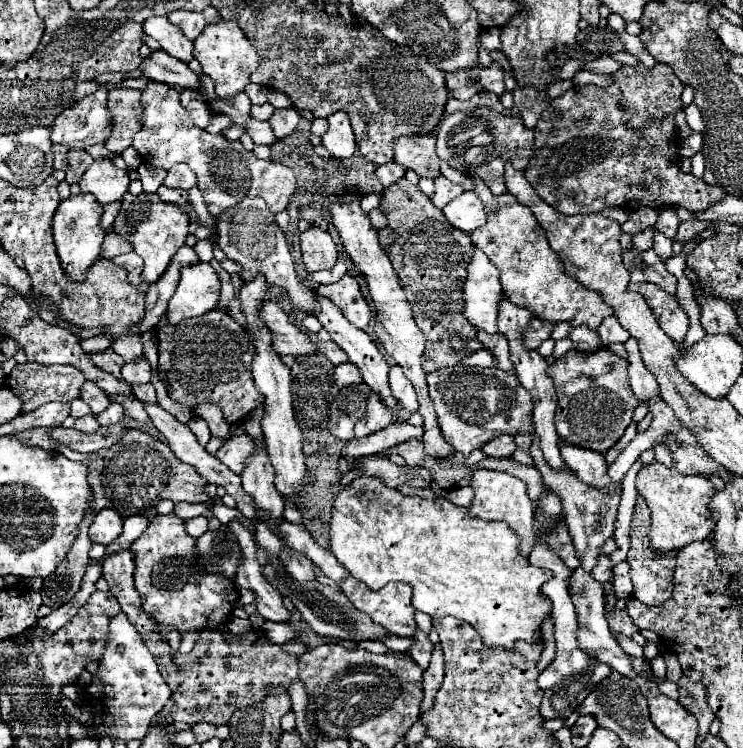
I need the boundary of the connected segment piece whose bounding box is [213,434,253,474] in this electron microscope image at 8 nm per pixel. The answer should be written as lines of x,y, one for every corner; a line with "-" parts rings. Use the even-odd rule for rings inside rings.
243,434
243,436
235,436
229,442
225,442
213,456
221,460
231,472
239,474
245,468
245,460
249,452
253,452
253,440
247,434

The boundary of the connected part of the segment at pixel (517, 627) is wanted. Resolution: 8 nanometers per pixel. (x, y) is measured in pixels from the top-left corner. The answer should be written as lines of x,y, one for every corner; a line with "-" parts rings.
377,478
353,480
335,500
331,518
331,552
349,570
351,576
379,590
389,582
407,582
413,586
413,606
419,612
435,616
455,616
469,622
489,648
513,650
517,640
535,644
543,642
541,624
551,618
551,602
543,596
541,586
553,578
547,568
529,564
517,554
519,538
505,522
485,522
469,516
467,508
447,500
409,498
387,488

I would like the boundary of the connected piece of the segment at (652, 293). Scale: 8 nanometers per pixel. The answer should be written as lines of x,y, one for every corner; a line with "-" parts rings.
631,282
629,290
639,292
647,300
655,318
659,320
659,326
669,334
669,338
675,344
681,346
683,338
687,334
687,328
689,328
689,318
683,312
683,308
679,306
679,302
673,296
669,296
667,292
663,292
661,288
657,288
655,284
649,284
649,282
643,282
643,284

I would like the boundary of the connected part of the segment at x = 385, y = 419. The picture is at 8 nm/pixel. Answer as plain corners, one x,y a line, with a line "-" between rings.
369,392
365,414
355,424
355,438
369,436
369,434
373,434
373,432
377,432
381,428
387,428
389,424
391,424
389,408
383,404
381,396
377,396
375,392

